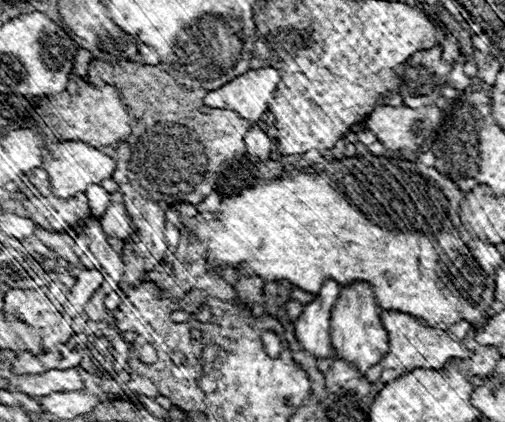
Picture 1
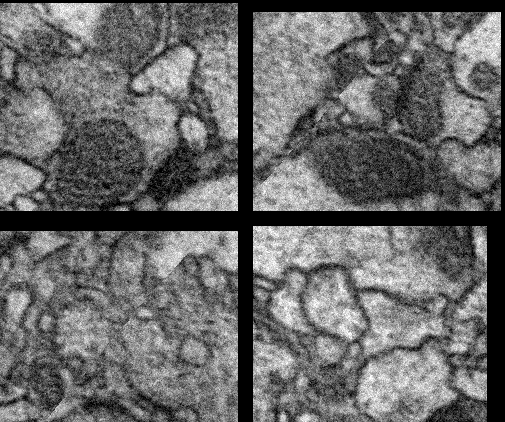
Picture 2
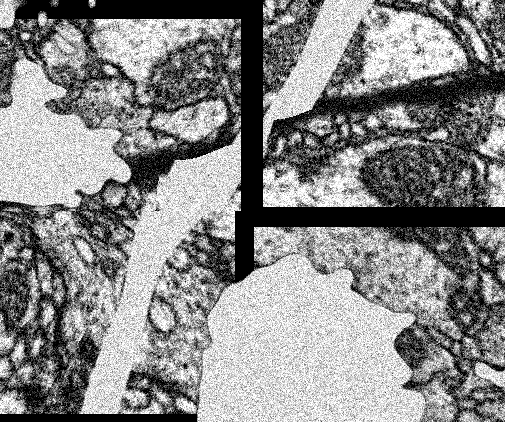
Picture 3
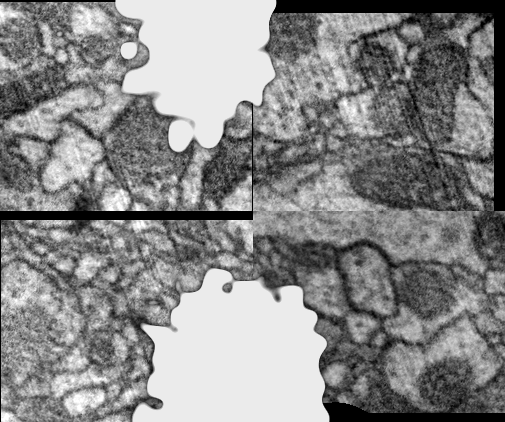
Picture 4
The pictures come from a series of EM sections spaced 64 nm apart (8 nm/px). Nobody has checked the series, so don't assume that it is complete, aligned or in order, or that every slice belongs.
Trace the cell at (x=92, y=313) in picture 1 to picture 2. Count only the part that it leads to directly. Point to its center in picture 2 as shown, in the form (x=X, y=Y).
(x=32, y=318)

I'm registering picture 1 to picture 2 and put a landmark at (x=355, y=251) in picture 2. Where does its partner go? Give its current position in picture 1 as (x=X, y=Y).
(x=386, y=271)

